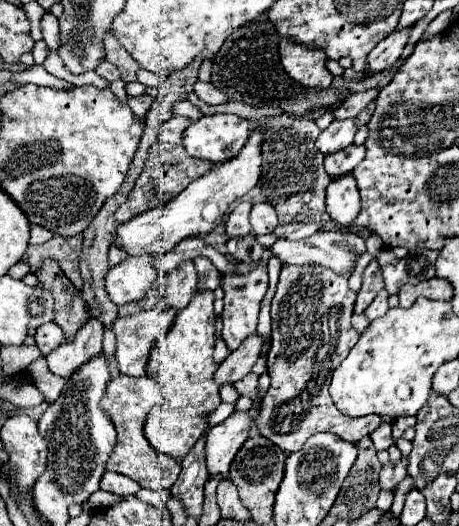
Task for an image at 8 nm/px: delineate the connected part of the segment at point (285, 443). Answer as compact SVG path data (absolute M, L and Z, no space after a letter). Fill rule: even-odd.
M283 266L281 268L277 294L271 304L273 336L271 336L271 350L267 354L267 374L271 376L271 386L265 398L261 400L261 414L257 418L257 426L265 438L269 438L285 452L297 452L317 432L331 432L355 444L363 436L369 436L381 424L381 418L375 414L363 416L363 418L343 416L335 408L329 396L331 372L339 366L339 362L349 354L349 350L359 340L359 332L353 330L351 326L351 314L353 314L353 304L357 296L349 288L351 274L353 274L353 268L345 274L337 274L323 266Z

